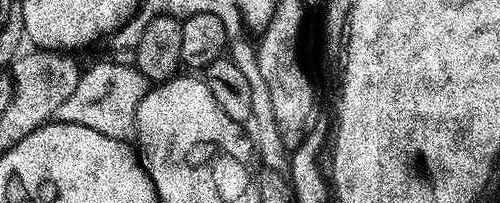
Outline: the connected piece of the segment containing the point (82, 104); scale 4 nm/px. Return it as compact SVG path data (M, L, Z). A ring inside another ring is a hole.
M96 62L85 69L78 80L78 88L63 102L55 114L55 121L82 124L102 132L102 136L128 140L136 128L138 104L146 96L150 83L146 75L135 64L124 62Z

